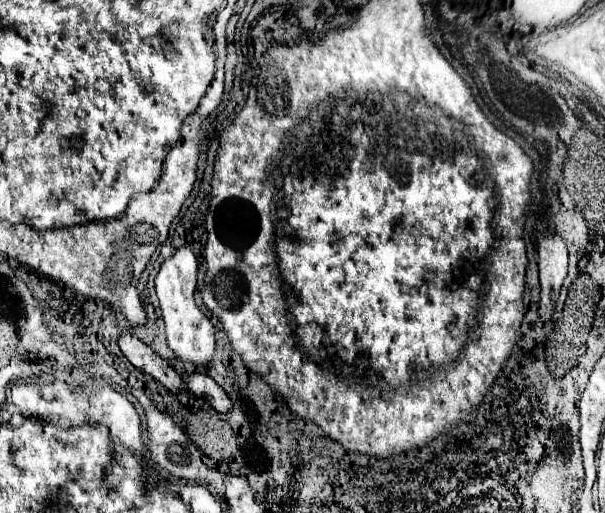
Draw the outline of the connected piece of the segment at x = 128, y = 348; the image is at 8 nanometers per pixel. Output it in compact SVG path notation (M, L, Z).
M125 333L119 339L119 347L123 351L123 355L143 373L151 375L153 379L157 379L161 385L165 385L169 391L179 393L185 391L185 383L183 379L167 365L165 359L161 359L151 347L143 345L143 341L135 339L133 335Z

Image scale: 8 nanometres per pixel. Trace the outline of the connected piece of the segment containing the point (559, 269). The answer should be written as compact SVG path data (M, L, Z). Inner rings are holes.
M559 235L551 239L539 241L539 281L541 281L541 297L539 297L539 317L549 321L555 311L555 303L567 277L567 247Z

